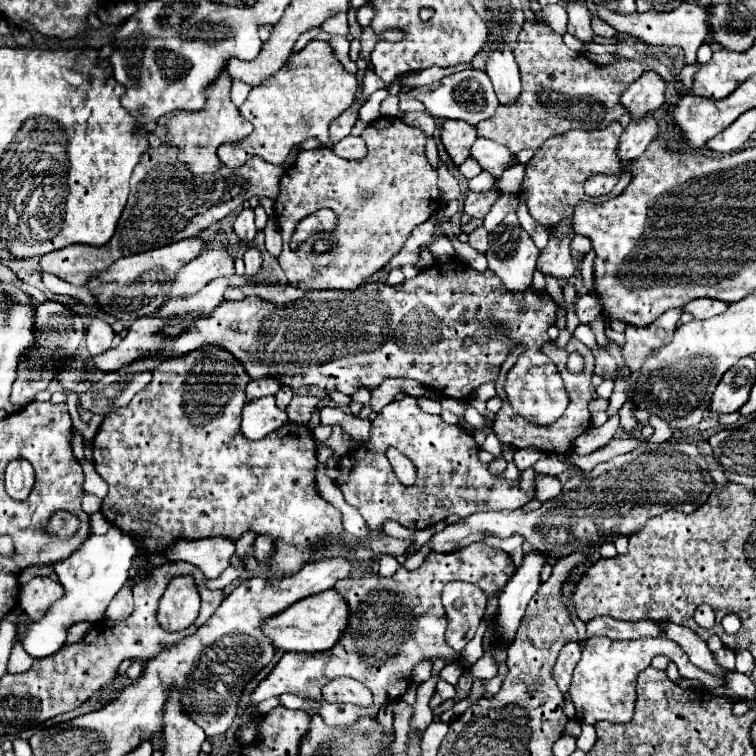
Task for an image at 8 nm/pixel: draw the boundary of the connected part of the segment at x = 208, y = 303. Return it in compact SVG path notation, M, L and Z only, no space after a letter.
M230 276L230 278L216 278L212 282L208 282L208 286L204 286L198 294L194 296L186 296L186 298L176 298L172 302L166 302L164 308L158 312L158 318L174 318L178 314L186 314L186 312L202 312L202 314L210 314L222 300L224 300L224 292L226 288L248 288L250 286L250 278L248 276Z

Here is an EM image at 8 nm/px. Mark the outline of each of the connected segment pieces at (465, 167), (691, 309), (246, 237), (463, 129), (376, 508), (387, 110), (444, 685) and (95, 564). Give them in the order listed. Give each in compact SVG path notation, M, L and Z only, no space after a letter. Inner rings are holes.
M468 158L458 170L460 170L460 174L462 174L466 180L470 180L470 178L474 178L474 176L480 174L480 166L478 166L476 162L472 162L472 158Z
M696 298L696 300L688 302L682 310L692 314L696 320L704 320L704 318L712 318L716 314L722 314L726 308L728 308L726 302L712 300L712 298Z
M242 210L242 214L234 220L234 232L238 236L240 246L252 246L254 236L256 236L256 226L254 226L254 210Z
M446 120L442 124L440 140L454 166L460 166L470 156L470 148L476 138L478 138L476 128L462 120Z
M404 396L398 402L390 402L374 420L370 430L370 440L352 446L352 450L340 458L338 470L340 476L334 480L340 490L344 490L344 500L362 514L366 526L370 532L382 532L382 524L386 520L396 520L404 528L424 530L436 522L442 522L450 514L458 514L460 518L466 518L480 510L516 510L522 508L528 498L520 488L520 476L516 480L506 480L504 474L492 474L488 464L482 464L478 460L478 446L474 442L474 436L458 426L446 424L440 416L426 414L420 410L416 400L412 396ZM394 446L402 454L406 454L418 468L418 480L414 486L402 486L386 458L386 450Z
M388 96L382 104L380 104L380 112L386 118L394 118L398 114L398 96Z
M440 678L437 683L437 692L433 696L430 702L445 702L448 699L452 699L456 693L456 688Z
M112 526L104 536L90 536L70 558L54 564L58 580L64 588L64 596L58 602L54 602L48 608L48 614L44 614L44 618L40 620L32 620L24 614L16 618L18 640L22 642L22 648L32 658L52 656L64 646L70 626L78 622L94 624L102 620L106 606L130 578L128 570L132 566L132 556L136 554L138 554L136 540L130 534L122 532L120 528Z

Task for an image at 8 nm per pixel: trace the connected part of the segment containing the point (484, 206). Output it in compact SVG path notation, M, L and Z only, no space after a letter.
M492 190L486 192L486 194L468 192L468 194L466 194L466 200L464 200L464 212L466 212L472 220L484 218L496 198L498 198L498 196L496 196Z

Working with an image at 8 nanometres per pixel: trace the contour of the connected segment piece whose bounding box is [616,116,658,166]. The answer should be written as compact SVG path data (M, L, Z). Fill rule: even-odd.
M652 116L642 118L640 122L630 122L626 126L626 130L622 132L620 144L618 144L618 160L622 164L632 164L634 160L638 160L642 156L642 152L648 148L648 144L654 140L656 136L656 120Z

